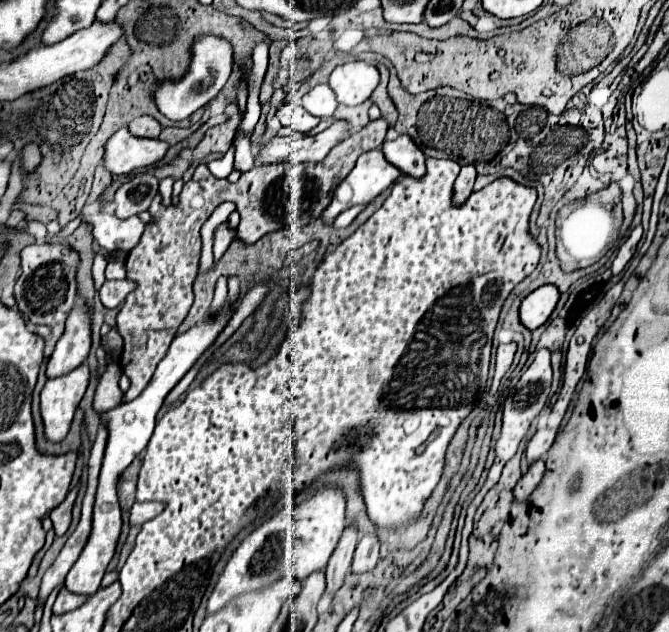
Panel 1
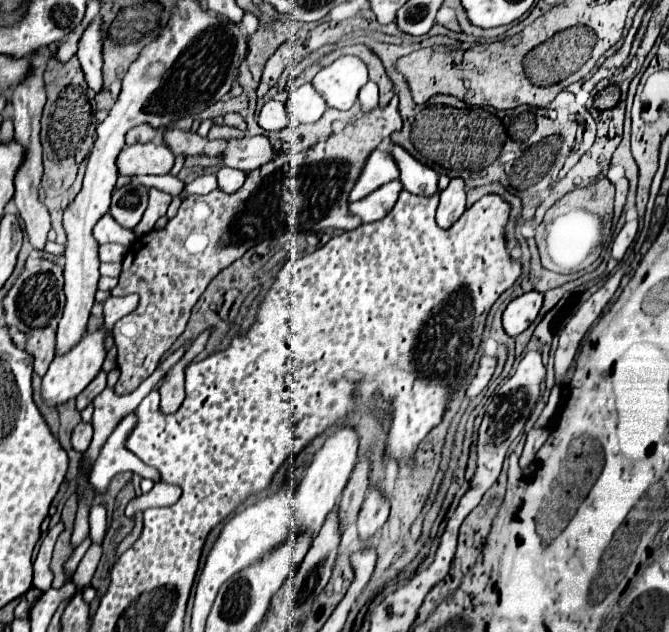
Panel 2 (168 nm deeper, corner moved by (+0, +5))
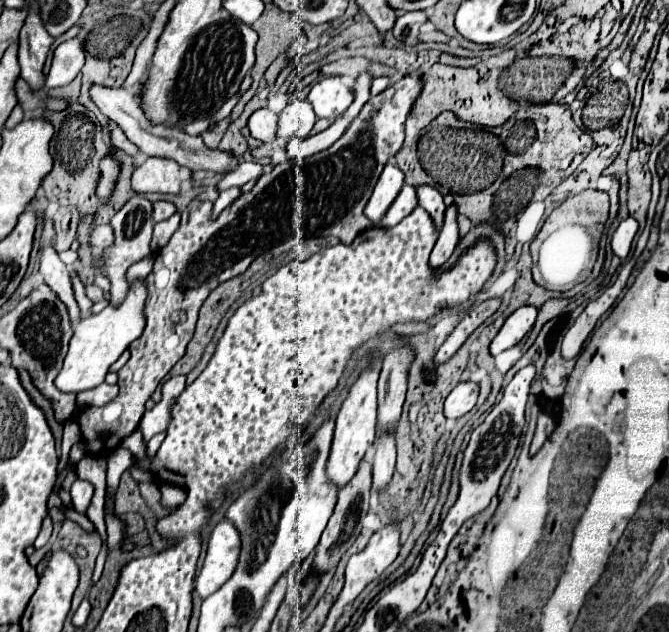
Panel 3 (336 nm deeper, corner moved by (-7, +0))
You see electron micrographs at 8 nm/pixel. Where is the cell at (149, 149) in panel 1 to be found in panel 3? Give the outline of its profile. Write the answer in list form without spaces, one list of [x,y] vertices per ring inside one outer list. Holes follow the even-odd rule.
[[[148,157],[132,173],[132,189],[136,193],[178,193],[180,183],[190,179],[190,169],[172,159]]]

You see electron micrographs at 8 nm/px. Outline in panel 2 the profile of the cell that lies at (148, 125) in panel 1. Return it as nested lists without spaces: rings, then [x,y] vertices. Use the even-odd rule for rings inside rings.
[[[143,124],[143,126],[135,126],[135,128],[131,128],[131,130],[127,132],[127,136],[125,136],[125,142],[127,142],[129,146],[131,146],[131,144],[137,144],[137,142],[145,144],[145,142],[155,140],[155,136],[157,136],[157,130],[151,128],[149,124]]]

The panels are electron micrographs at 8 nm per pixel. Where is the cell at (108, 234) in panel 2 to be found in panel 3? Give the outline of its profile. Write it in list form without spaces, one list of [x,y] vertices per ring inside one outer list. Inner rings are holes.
[[[96,225],[96,229],[90,235],[90,245],[100,251],[100,249],[110,247],[112,239],[114,239],[114,233],[112,233],[110,225]]]

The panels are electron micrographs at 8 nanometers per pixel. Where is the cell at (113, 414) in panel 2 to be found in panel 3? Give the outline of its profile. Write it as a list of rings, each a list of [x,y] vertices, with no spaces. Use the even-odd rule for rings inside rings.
[[[102,383],[98,385],[96,389],[90,389],[90,391],[84,391],[84,393],[78,393],[78,403],[88,403],[88,406],[102,407],[106,403],[110,403],[118,393],[118,385],[108,385],[108,383]]]

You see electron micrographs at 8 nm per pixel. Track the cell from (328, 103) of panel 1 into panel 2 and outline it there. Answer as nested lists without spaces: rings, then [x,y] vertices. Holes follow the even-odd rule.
[[[303,84],[303,86],[295,88],[289,94],[289,100],[285,106],[287,106],[289,120],[297,122],[297,124],[317,122],[323,116],[323,112],[327,110],[325,100],[321,100],[321,96],[317,96],[317,92],[313,92],[311,84]]]

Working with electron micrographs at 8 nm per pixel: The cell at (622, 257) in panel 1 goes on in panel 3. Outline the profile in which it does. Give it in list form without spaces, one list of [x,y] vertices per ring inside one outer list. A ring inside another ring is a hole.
[[[628,217],[620,223],[620,227],[616,229],[616,233],[612,235],[612,251],[624,261],[630,253],[632,247],[632,239],[638,231],[638,221],[634,217]]]

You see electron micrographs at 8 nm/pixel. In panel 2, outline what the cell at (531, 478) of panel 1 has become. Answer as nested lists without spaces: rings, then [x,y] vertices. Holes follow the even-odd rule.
[[[533,428],[533,430],[527,434],[527,442],[525,442],[523,454],[521,454],[521,458],[519,458],[521,468],[527,468],[527,466],[533,462],[533,458],[535,458],[535,454],[537,454],[537,450],[545,444],[547,436],[549,436],[549,434],[547,434],[547,430],[545,430],[545,428]]]

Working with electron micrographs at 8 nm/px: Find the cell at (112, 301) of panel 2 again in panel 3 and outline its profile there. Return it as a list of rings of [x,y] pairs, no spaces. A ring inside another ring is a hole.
[[[134,195],[132,199],[126,201],[126,205],[112,217],[110,221],[112,229],[114,229],[114,245],[104,249],[104,255],[106,255],[106,267],[104,267],[104,273],[108,275],[110,283],[112,283],[112,297],[110,297],[110,305],[112,307],[118,307],[120,301],[124,301],[126,293],[128,293],[128,281],[126,281],[126,271],[130,265],[138,263],[142,257],[150,255],[150,237],[152,237],[152,227],[154,227],[154,219],[152,219],[152,203],[142,197],[142,195]]]

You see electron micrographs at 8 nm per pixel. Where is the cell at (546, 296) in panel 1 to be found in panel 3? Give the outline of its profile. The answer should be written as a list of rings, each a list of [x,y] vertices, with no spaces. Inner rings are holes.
[[[524,305],[524,307],[516,309],[504,321],[500,333],[490,343],[490,353],[498,355],[504,349],[510,349],[510,347],[518,345],[526,337],[526,333],[532,329],[532,325],[536,321],[536,315],[538,315],[538,307],[534,307],[534,305]]]

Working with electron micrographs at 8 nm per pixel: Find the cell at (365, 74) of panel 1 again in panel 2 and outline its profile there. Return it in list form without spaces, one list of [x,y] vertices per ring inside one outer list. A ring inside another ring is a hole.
[[[341,56],[327,68],[319,70],[311,84],[325,98],[329,108],[349,110],[357,100],[359,88],[367,80],[367,66],[359,58]]]

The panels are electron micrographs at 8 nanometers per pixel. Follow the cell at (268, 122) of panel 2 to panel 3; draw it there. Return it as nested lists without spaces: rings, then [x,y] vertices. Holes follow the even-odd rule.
[[[258,109],[252,113],[252,117],[248,121],[248,129],[250,129],[252,137],[256,137],[260,141],[274,141],[276,139],[276,121],[278,121],[278,113],[274,113],[270,109]]]

